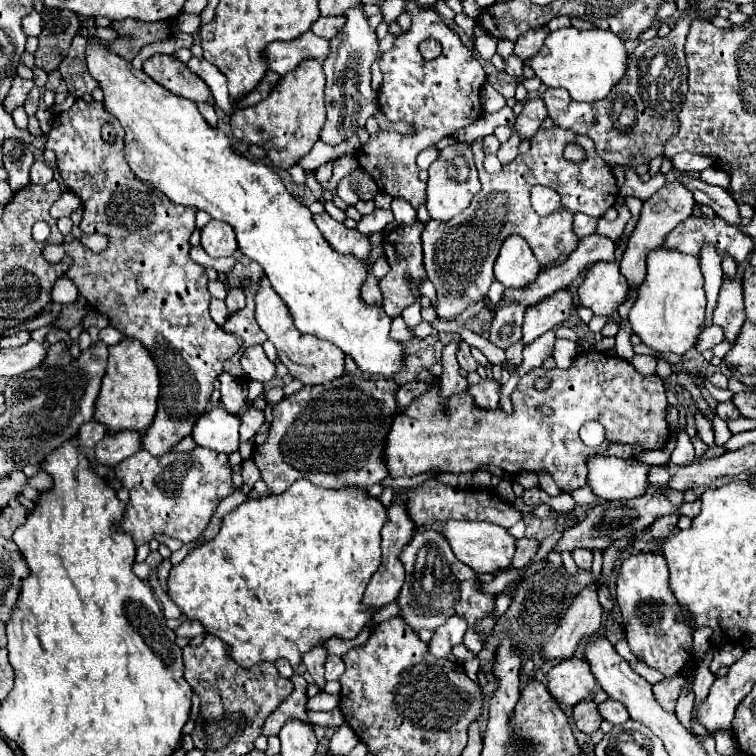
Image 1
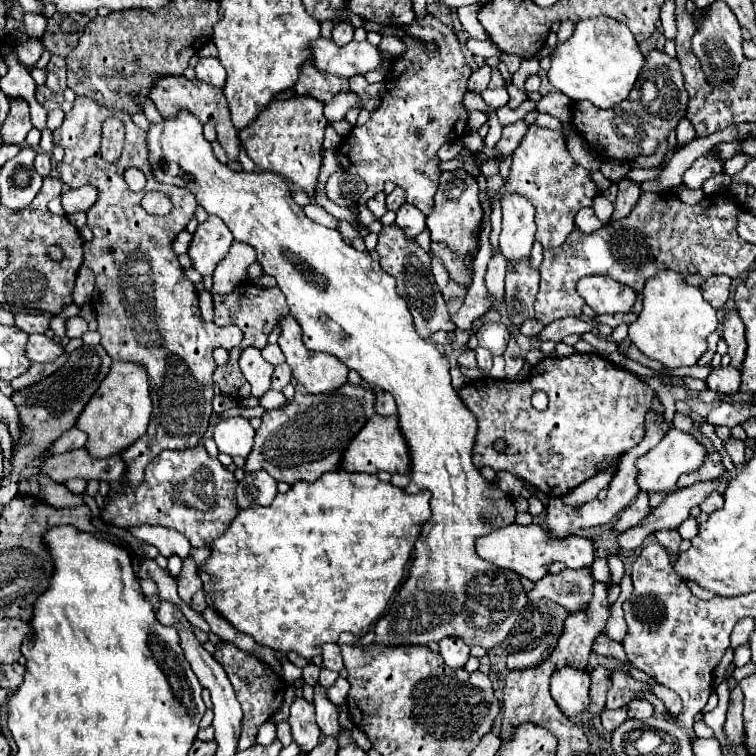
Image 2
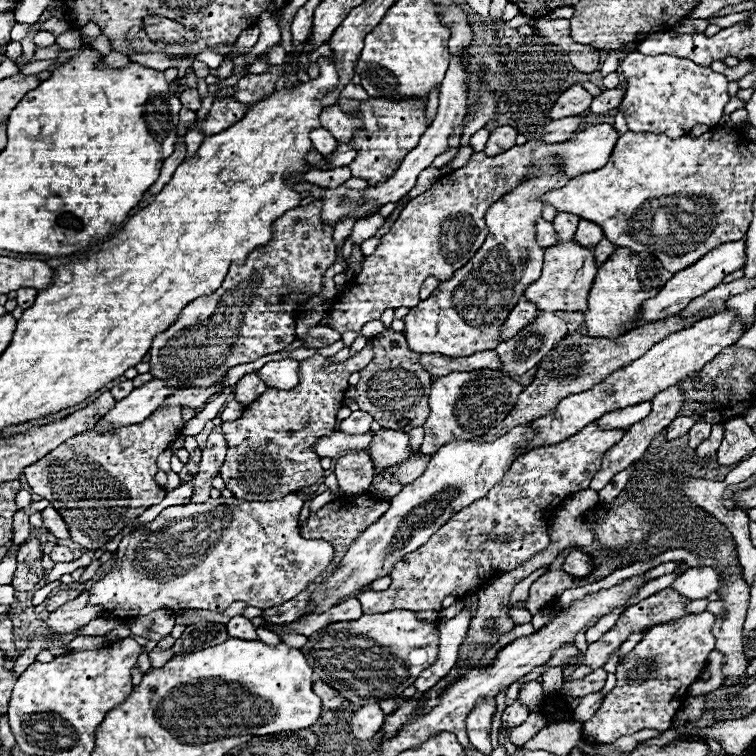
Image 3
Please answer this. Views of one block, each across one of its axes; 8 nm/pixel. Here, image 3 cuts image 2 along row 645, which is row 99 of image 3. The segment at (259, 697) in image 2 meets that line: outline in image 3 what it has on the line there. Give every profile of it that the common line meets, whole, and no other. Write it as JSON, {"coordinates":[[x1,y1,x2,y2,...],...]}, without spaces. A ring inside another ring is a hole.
{"coordinates":[[218,98,212,104,210,114,206,116,206,120,200,124,204,136,210,136,212,132,220,132,224,128,228,128,228,124,232,124,232,120,240,120,240,116,244,116,244,110,248,110,250,104,242,104,236,102,234,98]]}

